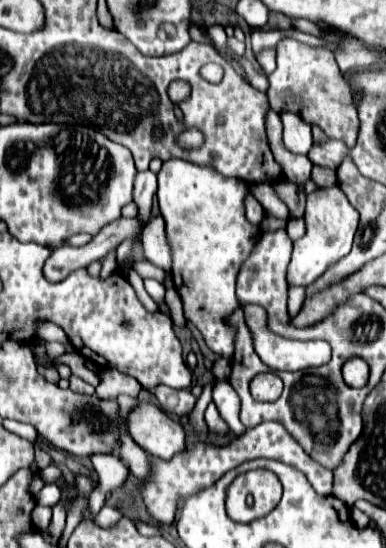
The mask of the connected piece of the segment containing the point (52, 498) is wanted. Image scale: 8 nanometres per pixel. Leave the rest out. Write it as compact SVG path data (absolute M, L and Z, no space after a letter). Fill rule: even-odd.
M52 482L52 484L46 484L46 486L38 492L36 504L40 504L40 506L56 506L60 498L62 498L62 492L60 492L58 484Z

